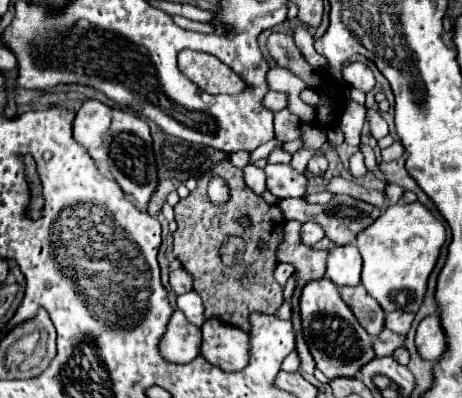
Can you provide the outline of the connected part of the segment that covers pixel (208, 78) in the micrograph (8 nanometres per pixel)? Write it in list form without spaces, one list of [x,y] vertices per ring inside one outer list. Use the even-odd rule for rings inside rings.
[[[184,49],[178,53],[178,67],[190,81],[210,95],[242,93],[248,87],[228,65],[208,53]]]

